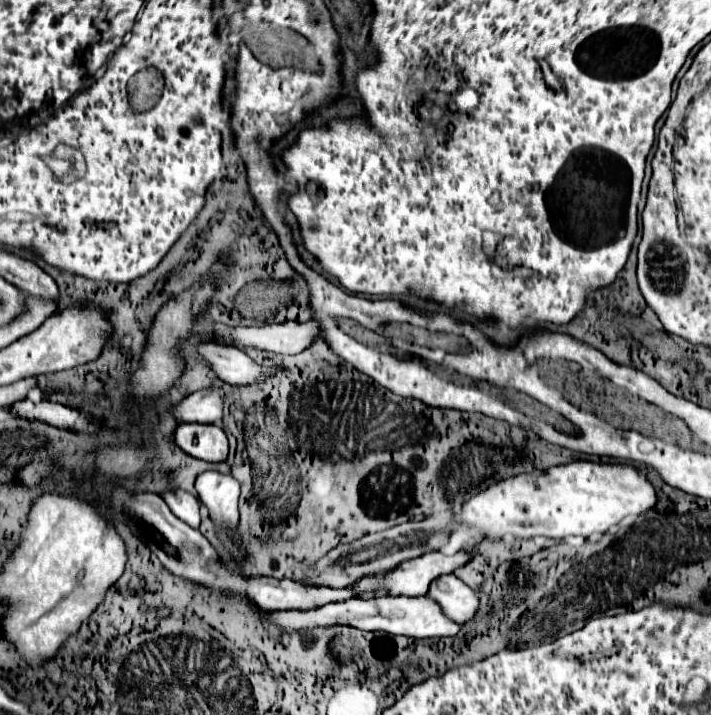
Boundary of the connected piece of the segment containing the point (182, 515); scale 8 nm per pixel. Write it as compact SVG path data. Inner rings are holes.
M176 489L172 493L164 493L164 501L172 509L172 513L178 515L178 519L182 519L194 529L200 527L200 501L194 495Z

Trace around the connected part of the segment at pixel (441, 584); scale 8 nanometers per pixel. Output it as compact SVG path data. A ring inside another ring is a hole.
M442 575L440 579L436 579L430 585L428 595L436 599L444 613L456 623L466 623L472 619L472 615L476 615L476 591L472 591L456 575Z

